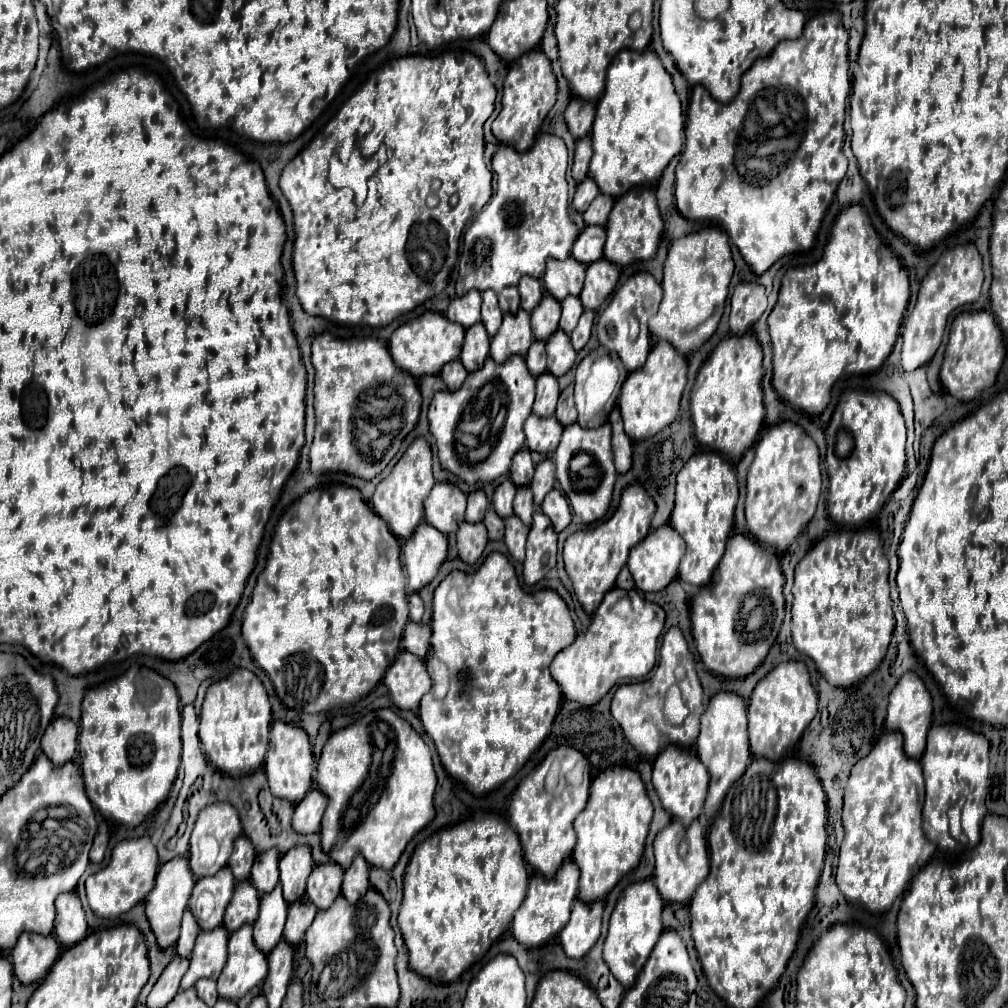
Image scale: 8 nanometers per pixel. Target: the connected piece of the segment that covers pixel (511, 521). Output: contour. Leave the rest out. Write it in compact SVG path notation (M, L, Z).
M516 514L508 516L504 522L506 522L504 542L508 546L508 552L514 560L522 562L524 560L524 544L526 544L526 536L528 536L530 528Z

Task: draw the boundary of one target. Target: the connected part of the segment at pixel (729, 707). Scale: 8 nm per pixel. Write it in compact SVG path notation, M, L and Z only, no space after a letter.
M720 690L710 698L710 704L702 716L700 736L696 740L698 758L706 764L710 772L710 788L706 796L706 814L712 820L720 810L720 800L724 800L724 792L728 792L728 784L738 780L744 774L744 768L752 762L752 750L748 742L748 718L746 718L746 702L736 692Z

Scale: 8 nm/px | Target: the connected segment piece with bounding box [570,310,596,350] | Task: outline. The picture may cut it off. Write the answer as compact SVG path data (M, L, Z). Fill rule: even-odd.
M586 310L584 314L582 314L582 318L578 320L578 326L574 328L574 332L570 334L570 338L572 338L572 346L576 348L576 350L580 350L586 342L588 342L588 338L590 338L590 332L592 332L592 324L594 324L594 312L592 310Z

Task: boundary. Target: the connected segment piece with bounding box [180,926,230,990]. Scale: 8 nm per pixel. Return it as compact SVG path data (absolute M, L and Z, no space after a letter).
M218 926L214 930L202 930L196 938L196 946L190 956L190 968L182 976L180 988L192 988L196 980L200 978L218 978L224 960L226 960L226 944L228 944L230 932L226 932L224 926Z

